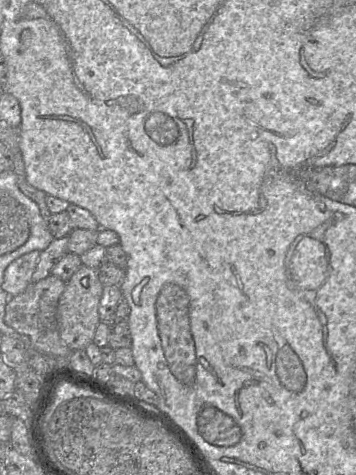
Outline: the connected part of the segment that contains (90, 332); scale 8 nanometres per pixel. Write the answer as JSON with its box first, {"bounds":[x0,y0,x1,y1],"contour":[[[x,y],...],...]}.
{"bounds":[57,265,104,351],"contour":[[[82,265],[66,282],[59,299],[57,320],[60,337],[71,351],[85,350],[93,342],[100,323],[99,303],[104,285],[99,280],[98,268]]]}

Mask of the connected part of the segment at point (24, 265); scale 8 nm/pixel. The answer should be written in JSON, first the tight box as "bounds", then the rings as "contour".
{"bounds":[2,251,40,296],"contour":[[[40,251],[28,252],[11,262],[3,276],[2,288],[10,296],[22,293],[31,283]]]}

